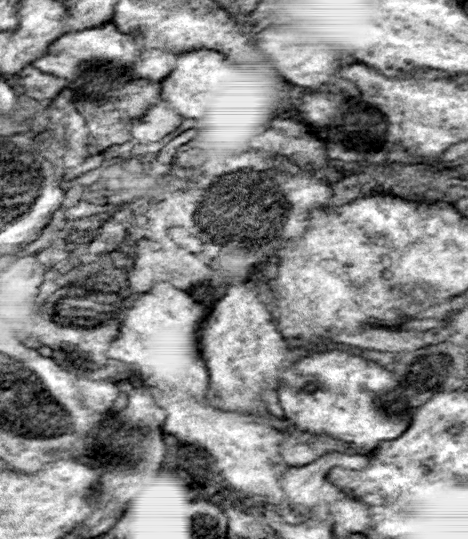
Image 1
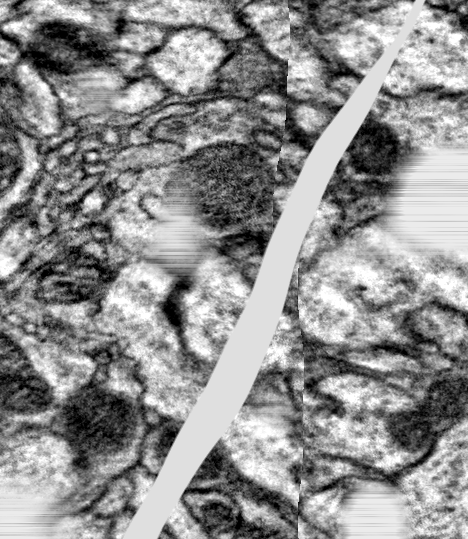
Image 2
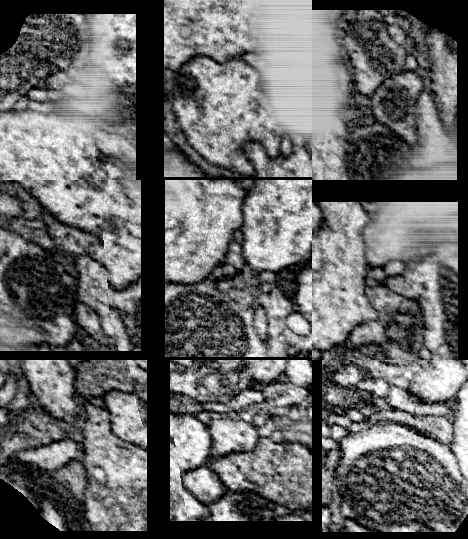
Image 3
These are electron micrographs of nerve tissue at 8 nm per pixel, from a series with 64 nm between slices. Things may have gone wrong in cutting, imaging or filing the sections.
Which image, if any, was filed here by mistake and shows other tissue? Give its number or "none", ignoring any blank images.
none

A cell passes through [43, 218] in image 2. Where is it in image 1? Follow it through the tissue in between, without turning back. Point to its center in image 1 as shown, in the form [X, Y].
[50, 257]

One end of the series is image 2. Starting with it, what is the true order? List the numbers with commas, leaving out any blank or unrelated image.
2, 1, 3

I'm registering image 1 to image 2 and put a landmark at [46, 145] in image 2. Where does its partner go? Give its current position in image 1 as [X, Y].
[71, 174]

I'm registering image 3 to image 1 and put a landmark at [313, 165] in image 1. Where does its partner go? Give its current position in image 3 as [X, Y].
[90, 281]

